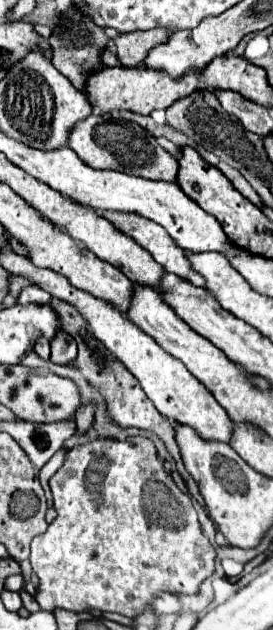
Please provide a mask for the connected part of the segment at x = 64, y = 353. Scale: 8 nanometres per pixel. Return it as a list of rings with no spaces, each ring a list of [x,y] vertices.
[[[68,333],[56,335],[50,345],[52,345],[50,361],[56,363],[56,365],[70,365],[76,359],[76,355],[78,355],[76,339],[72,335],[68,335]]]

